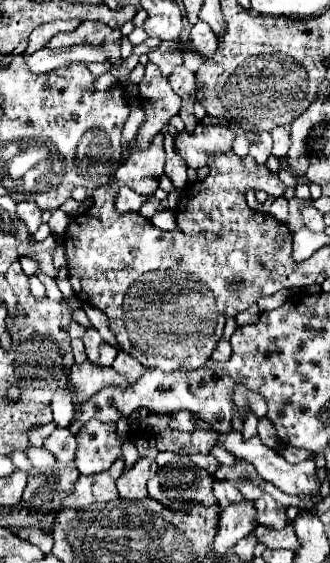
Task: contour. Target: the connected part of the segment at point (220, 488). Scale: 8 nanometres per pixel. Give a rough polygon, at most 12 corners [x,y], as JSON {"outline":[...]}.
{"outline":[[214,480],[220,508],[242,502],[242,494],[230,482]]}

